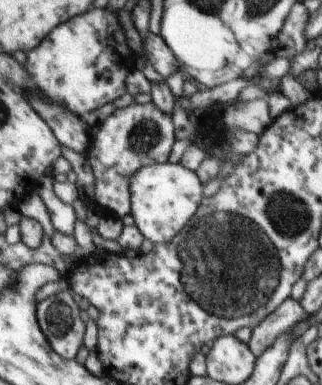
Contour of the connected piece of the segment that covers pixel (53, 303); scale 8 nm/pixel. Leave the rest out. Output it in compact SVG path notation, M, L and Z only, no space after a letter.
M60 291L38 302L38 321L51 347L69 361L83 346L86 325L70 291Z

